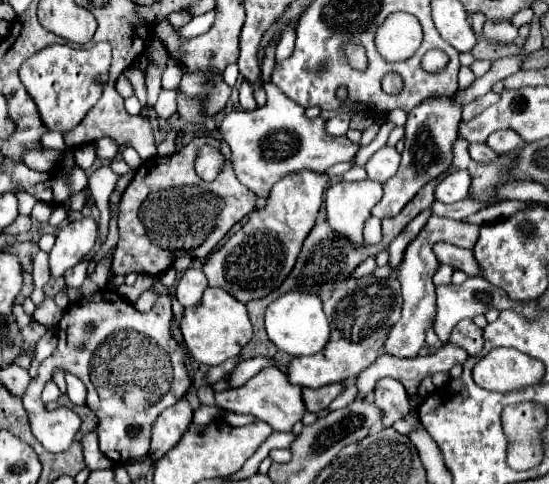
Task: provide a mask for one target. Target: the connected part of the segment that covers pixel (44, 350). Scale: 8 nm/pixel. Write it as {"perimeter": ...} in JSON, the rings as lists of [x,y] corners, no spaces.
{"perimeter":[[[47,330],[39,342],[37,342],[37,348],[35,348],[35,359],[31,362],[30,368],[28,370],[31,378],[35,378],[38,373],[38,367],[40,363],[48,356],[51,356],[57,348],[57,336],[53,330]]]}

